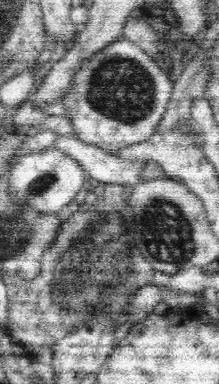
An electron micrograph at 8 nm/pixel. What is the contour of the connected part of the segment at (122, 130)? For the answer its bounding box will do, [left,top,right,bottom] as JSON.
[59,38,174,153]

